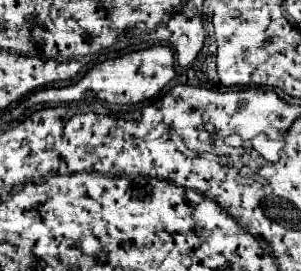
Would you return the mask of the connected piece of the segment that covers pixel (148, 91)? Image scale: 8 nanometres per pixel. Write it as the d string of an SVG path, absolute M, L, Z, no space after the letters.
M152 46L146 50L130 52L126 56L100 62L76 84L64 88L48 88L46 102L76 102L83 100L84 96L92 96L110 104L138 104L156 98L174 76L176 72L172 50L168 46Z

